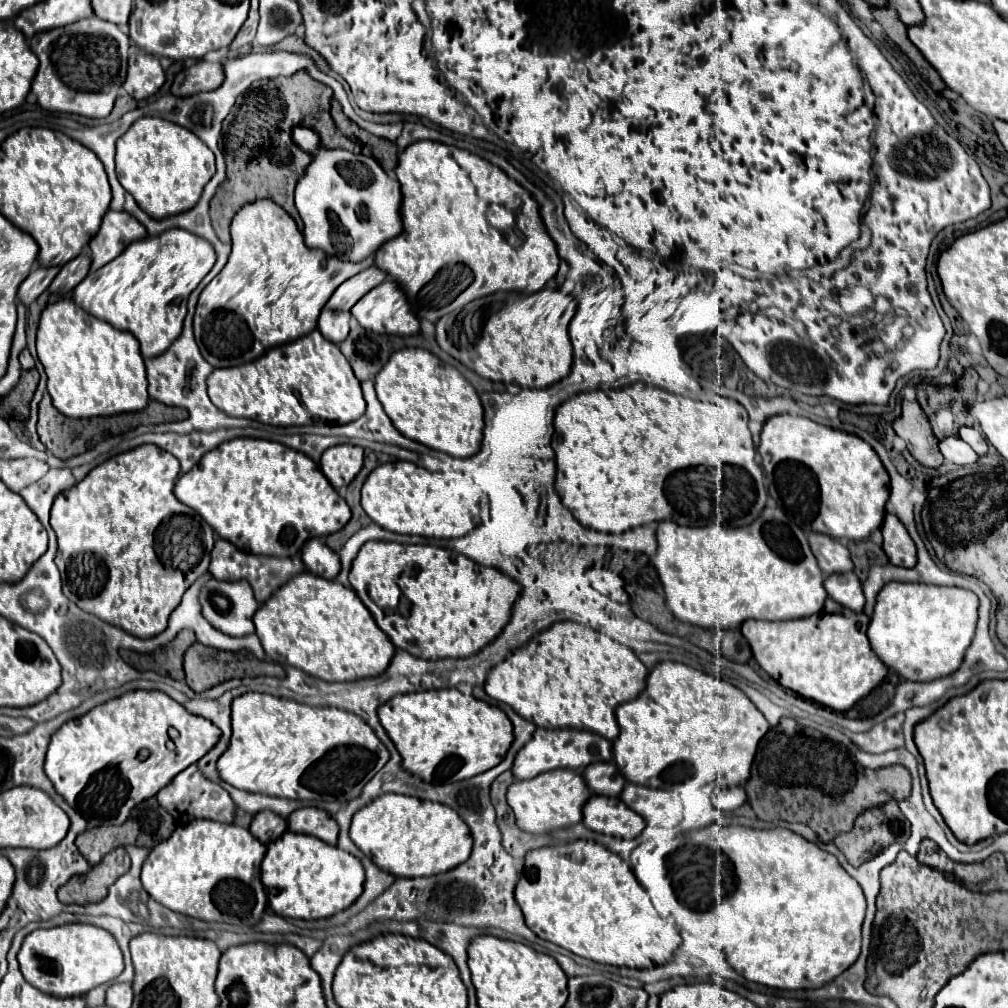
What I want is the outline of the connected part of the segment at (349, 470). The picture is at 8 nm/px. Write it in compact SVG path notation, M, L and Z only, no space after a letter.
M351 444L333 446L325 450L325 456L321 456L321 472L335 490L347 488L361 468L363 468L361 446L351 446Z

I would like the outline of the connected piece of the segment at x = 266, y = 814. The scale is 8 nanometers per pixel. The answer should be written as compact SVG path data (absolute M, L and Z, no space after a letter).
M263 810L263 812L257 812L253 816L253 822L251 822L249 830L263 844L271 844L271 842L275 842L277 838L281 838L287 832L287 822L281 816L277 816L275 812Z

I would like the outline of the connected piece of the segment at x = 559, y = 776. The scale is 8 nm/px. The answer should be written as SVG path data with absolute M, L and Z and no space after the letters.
M553 770L533 780L515 780L507 790L507 804L511 806L517 826L529 834L553 834L555 830L575 826L583 820L583 804L591 792L583 776L575 770Z

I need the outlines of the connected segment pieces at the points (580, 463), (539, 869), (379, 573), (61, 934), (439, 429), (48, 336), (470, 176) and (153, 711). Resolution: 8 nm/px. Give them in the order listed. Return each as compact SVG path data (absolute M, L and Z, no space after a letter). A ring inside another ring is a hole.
M643 382L609 390L609 396L603 390L577 394L555 412L555 488L573 516L595 532L621 534L661 520L679 526L747 526L761 516L767 500L763 470L755 462L747 422L747 410L737 400L727 398L725 404L717 406L675 396Z
M575 840L563 846L545 846L529 852L521 880L515 888L525 924L543 940L549 940L581 958L627 968L653 968L669 962L681 944L672 918L663 918L653 908L647 892L637 884L631 866L605 846L591 840Z
M367 542L361 546L349 572L351 588L373 614L391 642L425 660L469 658L493 642L511 618L521 586L495 568L481 566L467 556L437 546L407 546L397 542Z
M65 924L49 930L35 930L25 936L17 954L21 974L37 990L53 996L83 996L91 988L115 980L123 972L123 954L117 942L103 928L89 924Z
M403 348L389 358L375 380L377 398L393 426L415 442L453 458L471 458L483 440L483 406L475 388L457 368L441 362L429 350Z
M73 300L49 304L39 320L37 356L47 374L53 406L69 418L113 416L143 410L149 402L145 364L137 340L77 308Z
M417 142L399 154L395 174L403 194L403 232L379 248L375 264L399 284L417 318L437 322L441 316L493 292L533 294L557 274L559 254L541 224L537 202L497 166L455 146Z
M135 690L93 708L77 720L65 722L51 736L45 772L65 802L87 818L89 828L119 826L137 804L155 796L179 772L199 762L219 738L221 732L213 722L189 714L167 694ZM169 728L179 732L175 742L167 734ZM141 748L153 752L145 762L137 760Z

